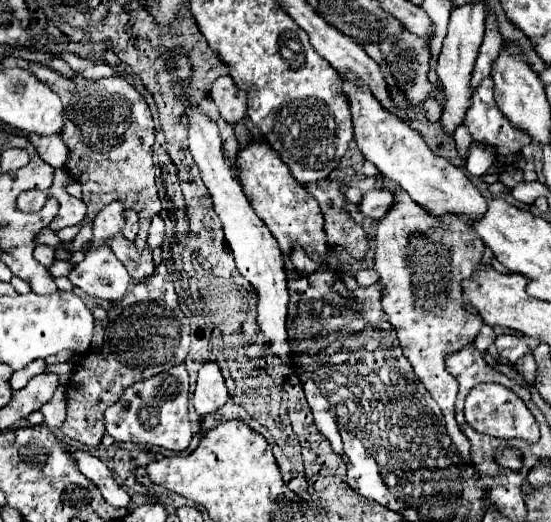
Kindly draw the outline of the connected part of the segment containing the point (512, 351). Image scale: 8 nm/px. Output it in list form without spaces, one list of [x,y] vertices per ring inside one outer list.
[[[508,334],[508,336],[498,336],[496,342],[494,342],[494,346],[496,346],[496,352],[500,354],[500,358],[510,360],[512,364],[516,364],[516,360],[530,350],[528,344],[524,342],[524,338],[512,336],[512,334]]]

